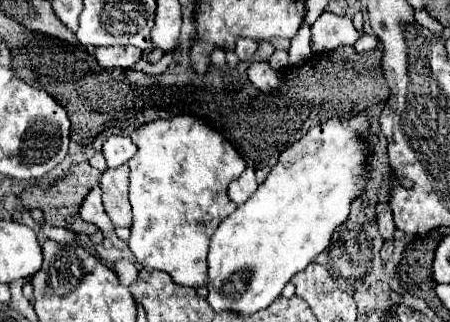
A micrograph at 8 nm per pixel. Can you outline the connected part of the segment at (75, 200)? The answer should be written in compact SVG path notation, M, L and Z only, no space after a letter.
M82 162L82 164L76 164L76 166L74 166L72 174L68 174L66 178L54 182L50 188L36 186L36 184L30 186L28 192L26 192L26 188L24 188L20 200L22 200L22 204L24 204L26 208L30 208L30 210L34 210L34 208L42 210L48 224L52 224L52 226L66 226L68 230L74 230L74 232L78 234L92 236L98 228L96 228L94 224L90 224L90 222L80 220L80 204L82 204L82 200L86 198L86 194L88 194L94 186L100 184L100 176L102 176L100 170L96 170L96 168L90 166L88 162Z

